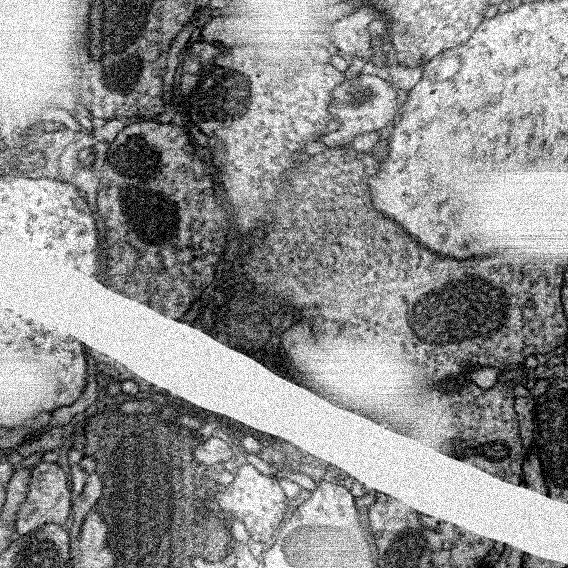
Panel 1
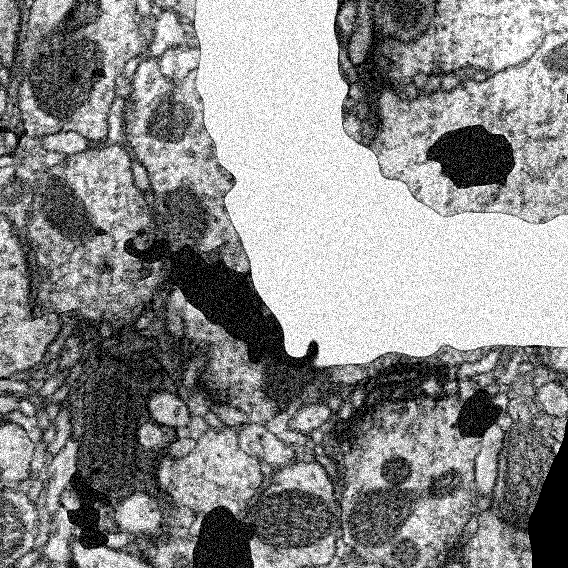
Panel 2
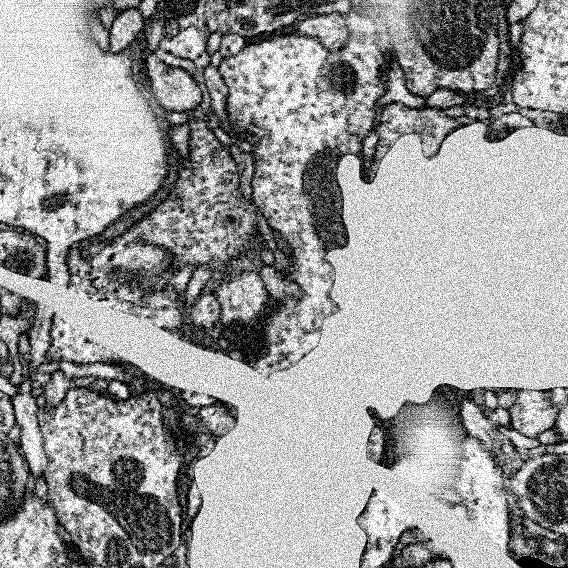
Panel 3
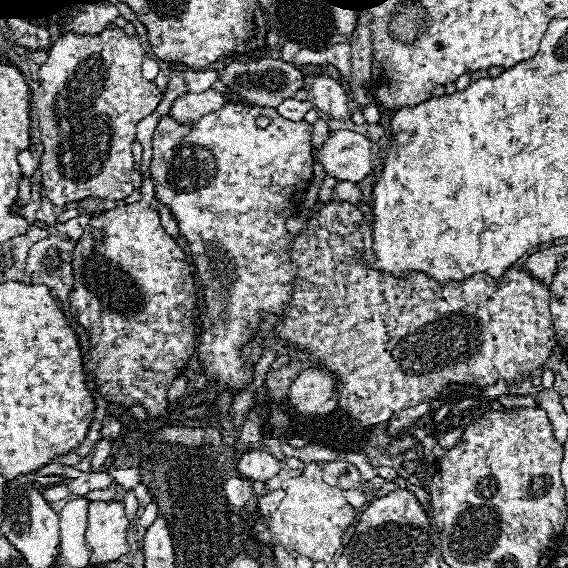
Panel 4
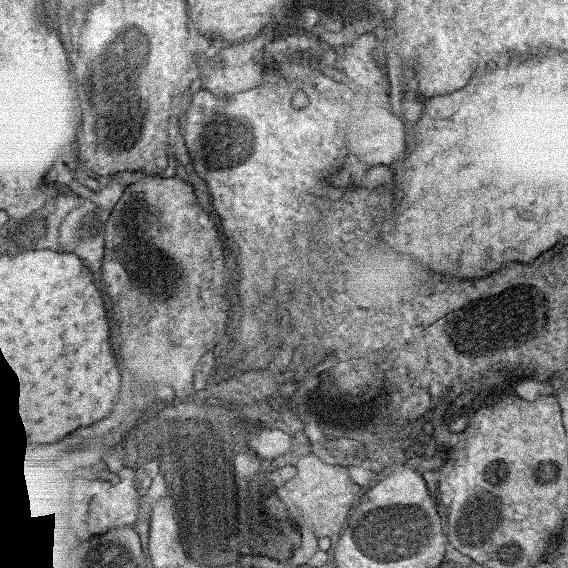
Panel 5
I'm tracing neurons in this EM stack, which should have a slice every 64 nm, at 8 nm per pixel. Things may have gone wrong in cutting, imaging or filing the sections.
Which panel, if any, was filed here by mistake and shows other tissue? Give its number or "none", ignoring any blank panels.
none

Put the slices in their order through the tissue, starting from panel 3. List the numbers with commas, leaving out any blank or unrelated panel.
3, 2, 4, 5, 1

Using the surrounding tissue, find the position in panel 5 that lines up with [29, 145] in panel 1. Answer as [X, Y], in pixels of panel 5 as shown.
[32, 213]

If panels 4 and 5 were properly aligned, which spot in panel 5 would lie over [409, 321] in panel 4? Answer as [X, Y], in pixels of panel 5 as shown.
[438, 306]

